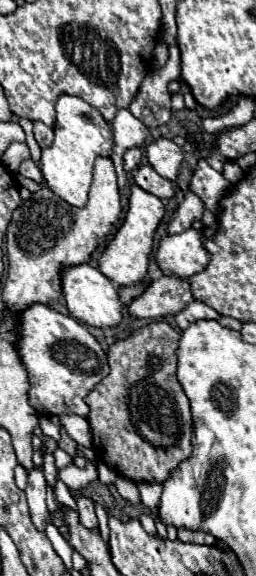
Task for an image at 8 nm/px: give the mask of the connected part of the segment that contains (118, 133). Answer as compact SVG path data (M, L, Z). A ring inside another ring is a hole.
M120 109L116 113L116 119L112 123L112 133L114 133L114 149L112 149L112 161L116 165L116 175L118 175L118 187L124 189L126 185L126 171L122 169L122 155L132 149L140 147L146 139L148 127L138 121L128 109Z

